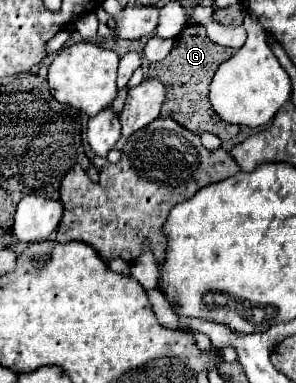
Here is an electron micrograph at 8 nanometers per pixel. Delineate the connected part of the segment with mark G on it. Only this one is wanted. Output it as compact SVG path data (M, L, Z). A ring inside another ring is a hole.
M198 23L186 25L182 29L182 33L176 37L176 43L174 43L174 49L170 51L170 55L158 63L150 63L150 67L148 67L148 79L158 79L166 87L166 101L162 105L160 117L172 117L174 121L178 121L182 127L190 129L192 133L210 131L210 133L218 135L222 141L234 139L240 133L240 127L228 125L222 119L218 119L218 115L212 111L210 99L208 99L208 87L210 87L210 81L212 81L218 65L224 63L226 59L230 59L232 53L234 51L230 47L222 47L222 45L216 45L214 41L210 41L204 25L198 25Z

